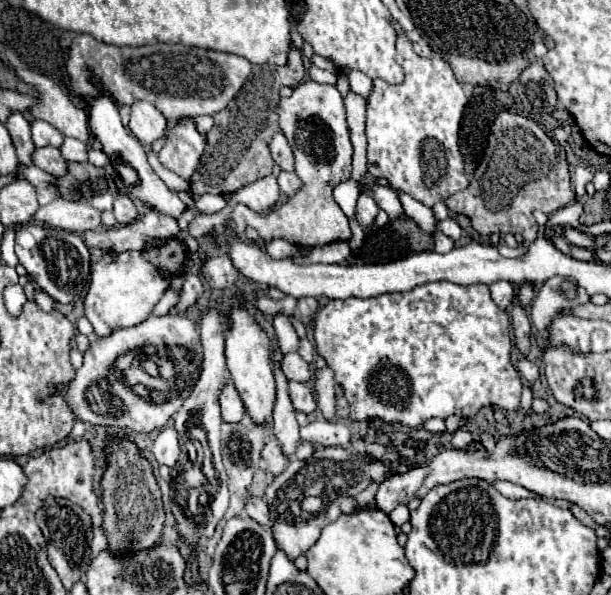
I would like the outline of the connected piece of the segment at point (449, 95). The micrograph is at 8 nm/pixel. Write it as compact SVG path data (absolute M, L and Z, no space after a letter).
M406 34L396 40L396 62L404 70L404 82L388 84L376 78L368 96L368 172L374 178L384 178L392 190L406 192L432 208L468 186L464 160L458 150L460 118L468 98L448 62L440 56L430 60L418 56Z

